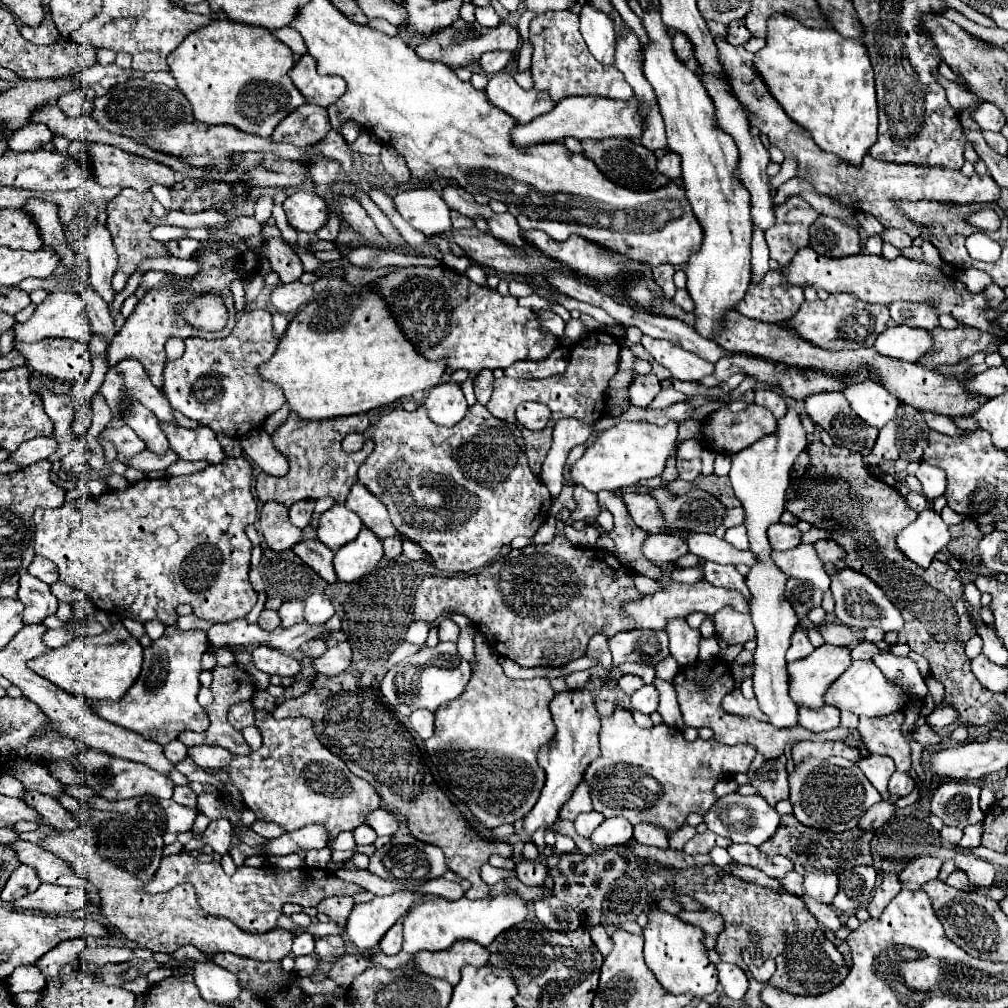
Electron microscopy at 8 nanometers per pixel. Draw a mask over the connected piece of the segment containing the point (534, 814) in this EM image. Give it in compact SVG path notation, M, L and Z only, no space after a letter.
M563 691L557 693L549 705L553 713L553 721L557 725L557 733L551 739L549 745L541 747L541 753L537 755L539 765L545 769L545 785L541 789L541 795L535 803L535 807L525 815L523 829L531 837L537 829L553 825L559 817L559 809L563 803L569 801L575 787L581 783L587 763L591 763L599 755L599 717L595 711L595 697L591 691Z

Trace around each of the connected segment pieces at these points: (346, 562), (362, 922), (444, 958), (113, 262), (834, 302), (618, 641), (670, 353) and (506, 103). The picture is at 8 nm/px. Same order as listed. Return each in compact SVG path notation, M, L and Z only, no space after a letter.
M361 529L361 535L353 543L347 543L335 553L335 573L337 579L351 583L361 579L365 573L373 571L383 557L383 547L377 535L369 529Z
M397 891L389 897L375 897L369 903L355 905L347 925L345 935L359 951L373 951L383 935L403 917L411 905L421 901L423 895Z
M457 941L453 947L429 953L421 951L413 955L413 961L405 965L405 969L417 969L429 977L443 979L449 985L457 985L461 979L461 969L467 965L483 967L489 959L489 951L473 941Z
M83 221L81 227L89 229L89 235L83 239L83 247L91 267L91 285L107 303L111 303L115 295L111 289L111 277L117 269L117 253L111 235L107 227L95 225L91 221Z
M829 295L827 301L803 301L797 315L785 321L785 327L793 327L803 339L825 347L825 349L859 349L859 347L873 347L875 337L887 329L889 321L889 307L887 305L869 305L859 301L853 295Z
M651 629L623 631L609 639L609 651L615 667L623 663L645 663L655 667L659 661L669 657L667 633Z
M643 335L641 345L679 381L701 381L703 377L713 373L713 363L685 351L681 345L669 343L665 339L653 339L647 335Z
M505 71L495 73L489 79L485 91L487 91L487 99L501 111L509 113L517 121L517 125L525 125L535 117L549 113L555 107L555 103L547 93L535 89L525 91Z

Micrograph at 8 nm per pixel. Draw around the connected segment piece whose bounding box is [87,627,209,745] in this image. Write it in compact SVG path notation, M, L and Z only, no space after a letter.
M167 627L165 635L151 643L143 651L143 669L135 685L119 701L89 701L93 713L101 719L125 727L129 731L139 731L143 739L165 745L185 729L205 731L209 727L207 713L197 703L197 693L201 689L201 657L209 649L207 633L199 629L179 631L177 627Z

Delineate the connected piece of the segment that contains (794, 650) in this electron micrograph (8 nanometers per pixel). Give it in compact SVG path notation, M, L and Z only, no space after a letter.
M795 631L791 637L791 647L787 649L787 661L799 661L805 659L815 647L809 641L808 633Z

